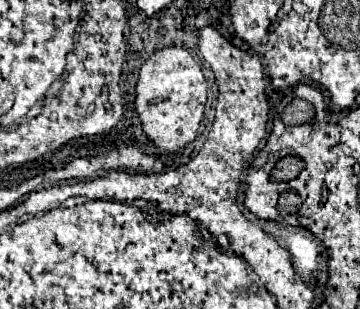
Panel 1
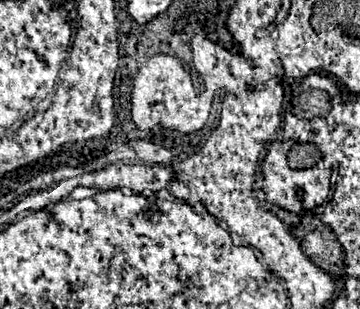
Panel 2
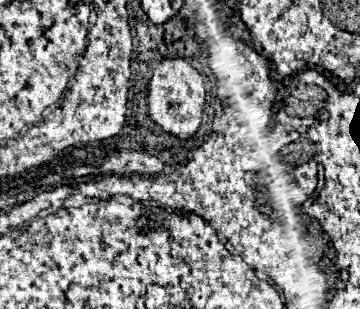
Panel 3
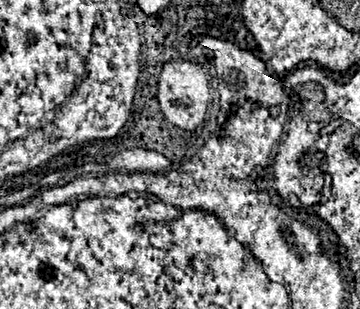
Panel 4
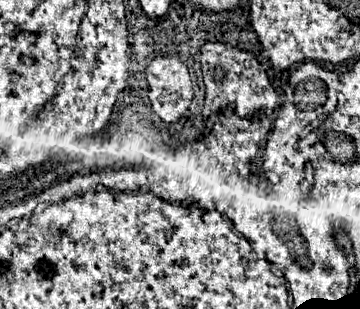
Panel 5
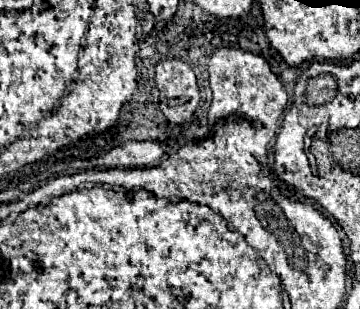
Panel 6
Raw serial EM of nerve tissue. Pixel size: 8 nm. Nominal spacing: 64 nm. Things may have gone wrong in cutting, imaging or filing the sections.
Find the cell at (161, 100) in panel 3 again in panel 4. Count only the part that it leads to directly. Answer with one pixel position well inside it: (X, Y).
(187, 96)

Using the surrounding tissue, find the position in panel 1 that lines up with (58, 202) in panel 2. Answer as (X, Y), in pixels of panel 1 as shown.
(49, 208)

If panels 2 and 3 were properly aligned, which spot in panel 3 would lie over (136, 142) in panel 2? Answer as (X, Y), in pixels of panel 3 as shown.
(129, 154)

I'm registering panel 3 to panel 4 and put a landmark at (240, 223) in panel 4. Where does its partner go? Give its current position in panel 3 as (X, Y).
(235, 226)

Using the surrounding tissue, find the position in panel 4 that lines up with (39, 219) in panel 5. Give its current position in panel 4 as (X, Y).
(39, 220)

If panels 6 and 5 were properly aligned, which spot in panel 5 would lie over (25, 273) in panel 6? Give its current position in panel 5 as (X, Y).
(32, 275)

